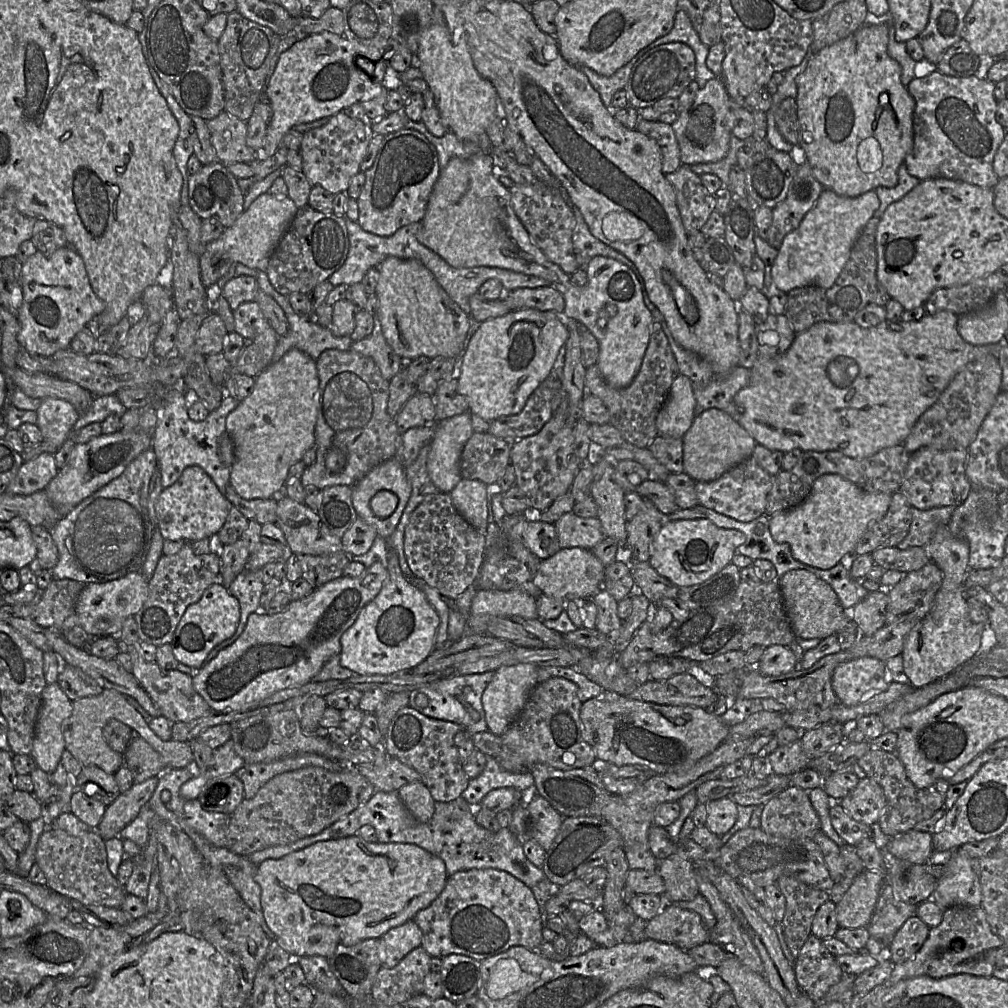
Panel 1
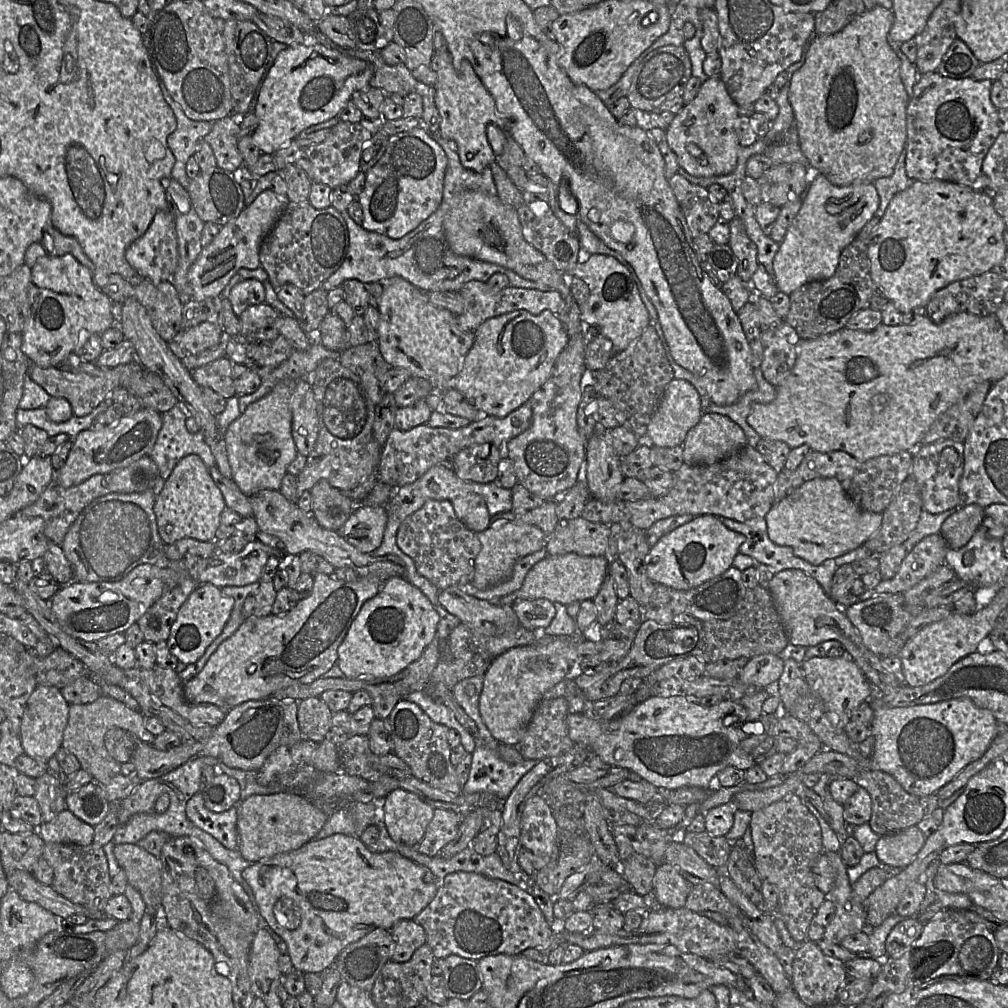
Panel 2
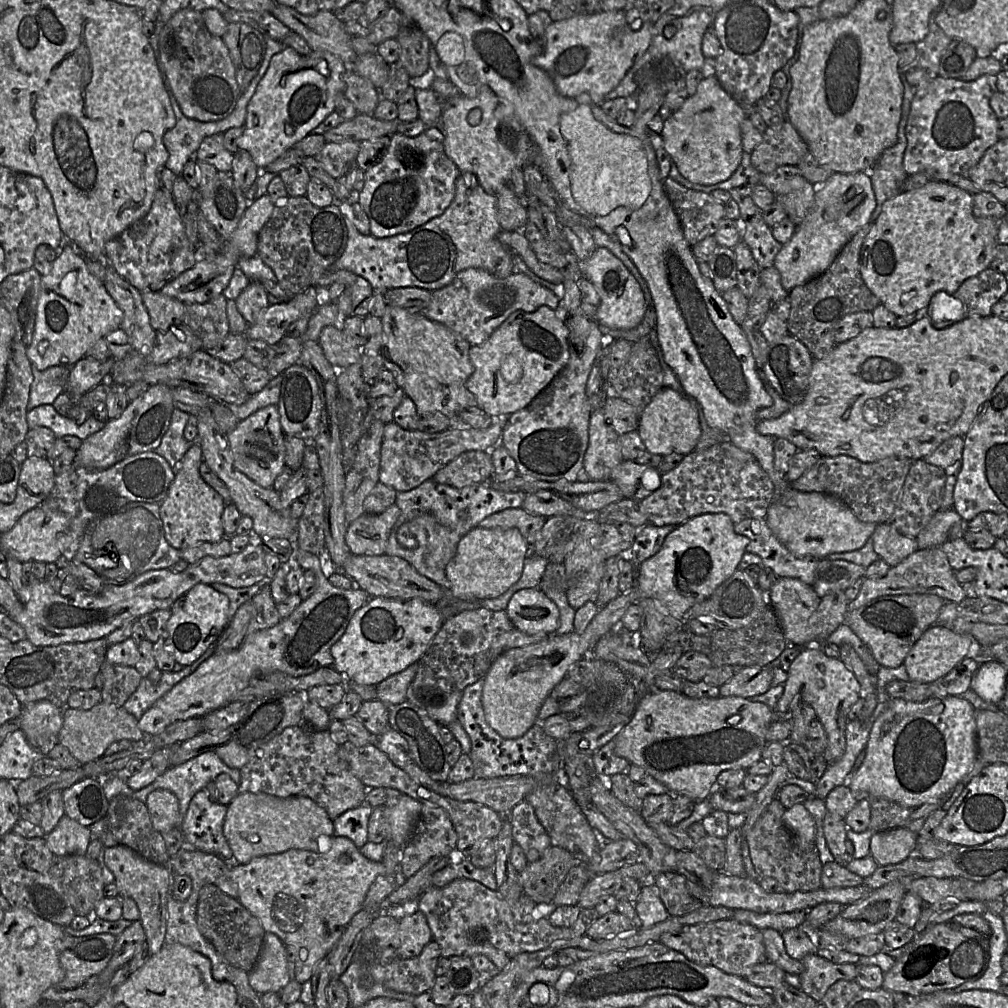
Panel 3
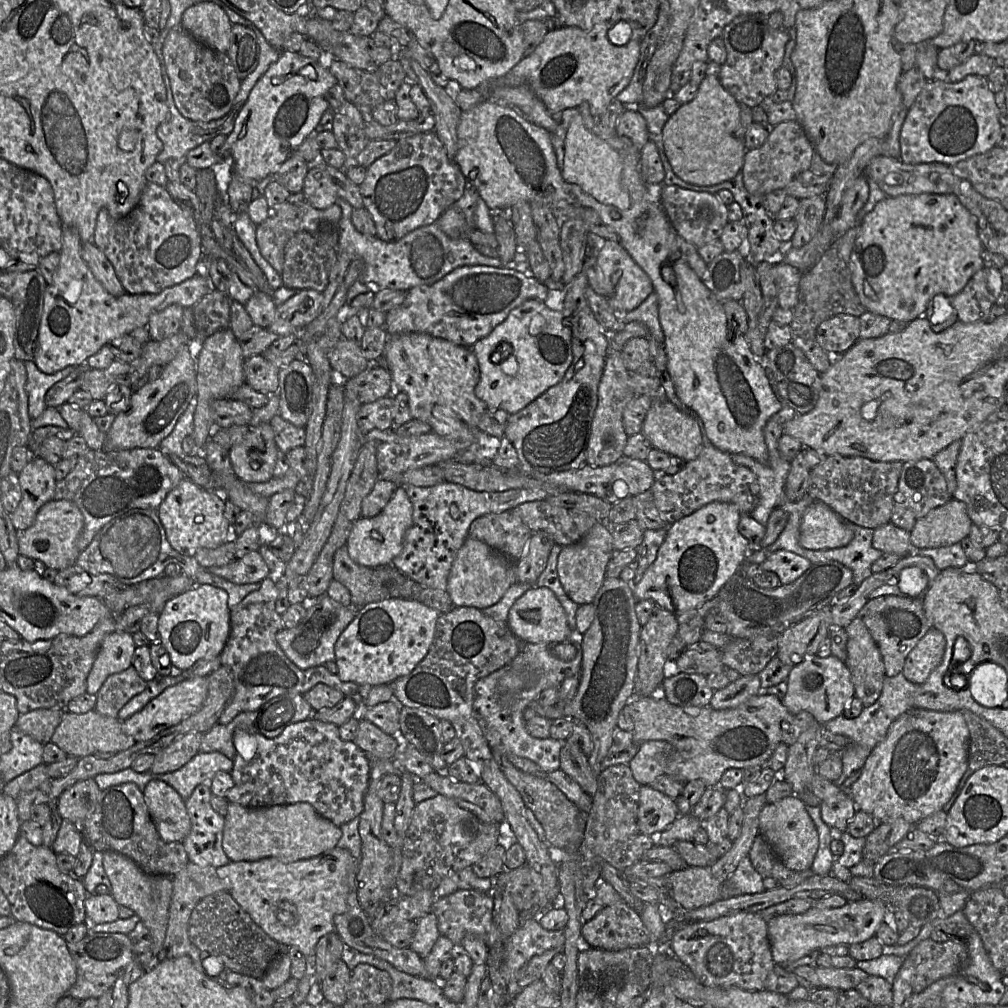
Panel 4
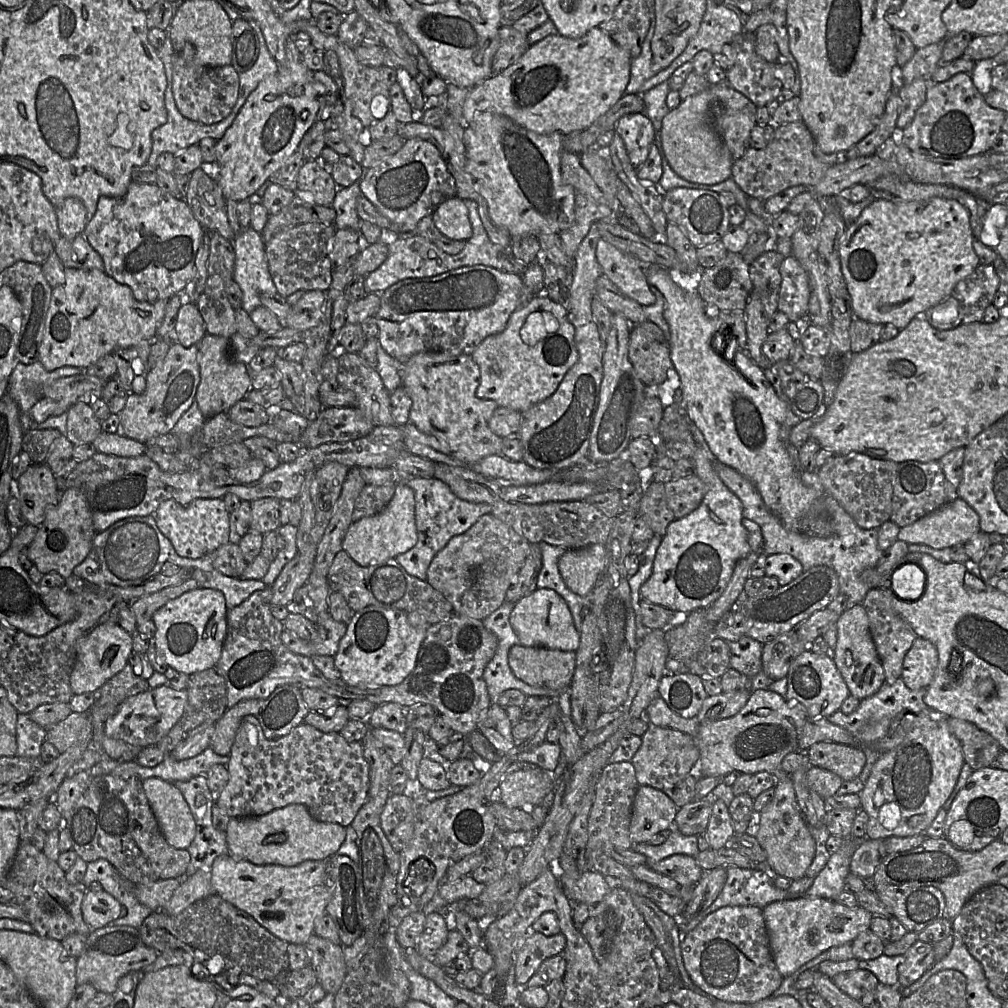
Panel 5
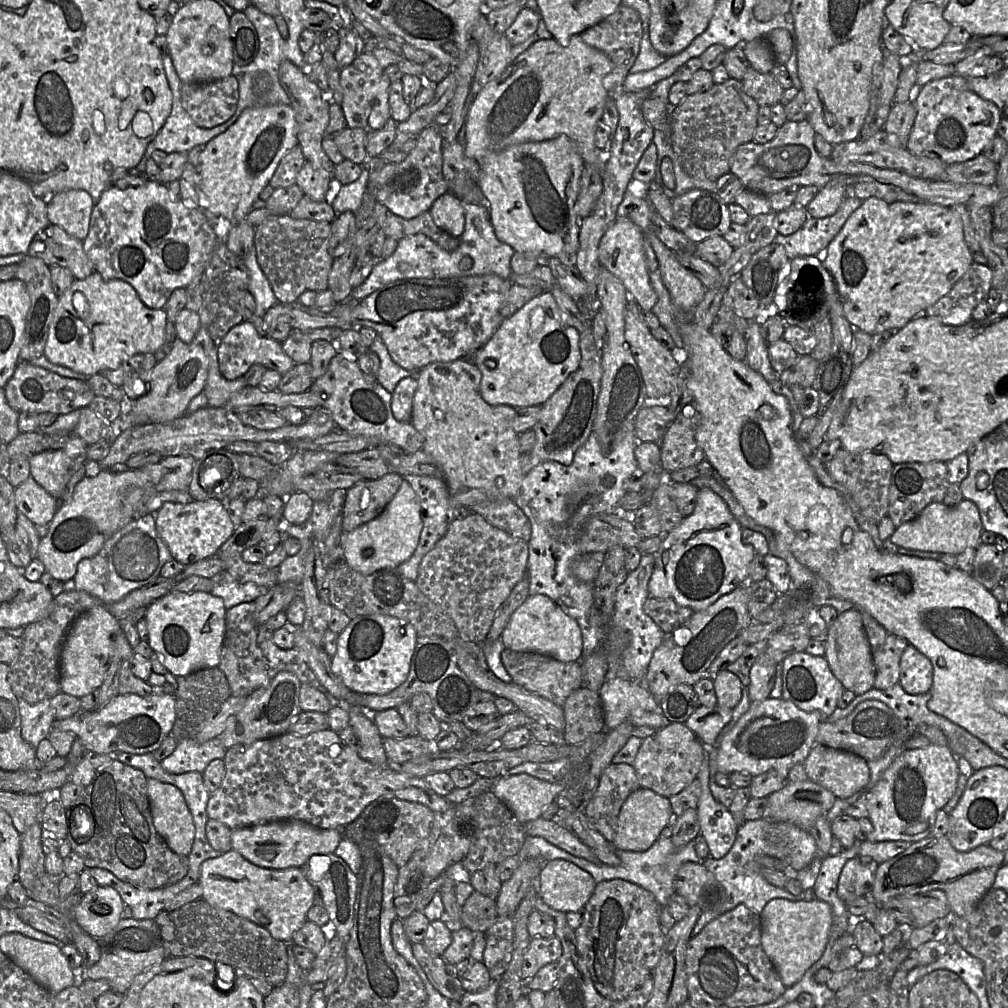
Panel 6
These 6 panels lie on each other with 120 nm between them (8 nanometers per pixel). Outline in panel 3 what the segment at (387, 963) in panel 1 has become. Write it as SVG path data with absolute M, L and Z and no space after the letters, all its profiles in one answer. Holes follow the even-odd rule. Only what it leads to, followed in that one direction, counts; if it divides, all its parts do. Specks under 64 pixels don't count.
M418 910L404 916L399 922L401 945L397 955L406 959L417 957L425 945L433 939L426 916Z

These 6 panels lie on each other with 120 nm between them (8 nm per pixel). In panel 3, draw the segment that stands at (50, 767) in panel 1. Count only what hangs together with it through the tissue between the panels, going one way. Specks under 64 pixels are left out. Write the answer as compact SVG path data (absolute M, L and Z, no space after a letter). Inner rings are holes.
M48 700L23 705L19 715L20 729L36 750L43 744L58 743L57 735L63 724L63 708Z

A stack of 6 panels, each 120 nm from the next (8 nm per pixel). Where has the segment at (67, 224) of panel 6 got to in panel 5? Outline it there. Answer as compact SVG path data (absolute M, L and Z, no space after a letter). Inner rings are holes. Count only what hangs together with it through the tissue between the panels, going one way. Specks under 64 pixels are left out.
M68 197L56 206L58 228L62 237L72 239L83 234L87 223L87 210L77 197Z

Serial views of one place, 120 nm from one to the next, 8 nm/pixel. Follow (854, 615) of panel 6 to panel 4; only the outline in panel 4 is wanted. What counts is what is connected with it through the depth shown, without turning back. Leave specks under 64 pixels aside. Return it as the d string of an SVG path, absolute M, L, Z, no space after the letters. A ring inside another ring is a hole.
M857 616L846 626L848 667L855 696L864 707L875 703L881 694L885 678L884 663L876 642L863 620Z

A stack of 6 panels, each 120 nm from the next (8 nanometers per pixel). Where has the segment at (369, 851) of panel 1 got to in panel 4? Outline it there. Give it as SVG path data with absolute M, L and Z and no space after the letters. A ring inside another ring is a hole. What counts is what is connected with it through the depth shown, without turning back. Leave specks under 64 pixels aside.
M336 846L318 856L295 862L284 862L276 857L265 857L256 861L230 861L216 868L218 876L230 883L229 893L257 925L284 948L296 946L304 954L307 970L291 997L295 1006L306 1001L312 981L315 979L316 945L319 939L335 930L335 915L347 910L348 895L352 889L356 888L359 860L354 858L347 849Z

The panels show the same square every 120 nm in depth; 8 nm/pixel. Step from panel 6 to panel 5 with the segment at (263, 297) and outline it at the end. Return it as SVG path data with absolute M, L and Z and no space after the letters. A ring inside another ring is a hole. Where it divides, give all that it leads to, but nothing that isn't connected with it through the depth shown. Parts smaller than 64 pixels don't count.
M250 226L233 240L235 264L233 280L240 286L242 308L251 313L261 304L261 294L276 294L277 289L269 272L260 233Z

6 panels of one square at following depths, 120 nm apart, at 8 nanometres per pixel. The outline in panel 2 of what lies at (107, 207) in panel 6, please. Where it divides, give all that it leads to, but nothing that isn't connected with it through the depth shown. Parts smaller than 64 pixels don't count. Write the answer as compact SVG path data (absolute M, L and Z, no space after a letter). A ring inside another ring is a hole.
M169 210L158 211L147 231L126 249L128 263L153 283L170 280L178 264L175 217Z

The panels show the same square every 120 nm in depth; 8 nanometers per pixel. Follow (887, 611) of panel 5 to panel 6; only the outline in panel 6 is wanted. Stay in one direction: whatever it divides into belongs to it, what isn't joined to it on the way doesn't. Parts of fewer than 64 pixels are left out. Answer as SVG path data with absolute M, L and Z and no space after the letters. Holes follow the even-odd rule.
M861 612L875 667L873 687L887 689L899 682L901 656L909 643L904 638L888 632L869 613Z

